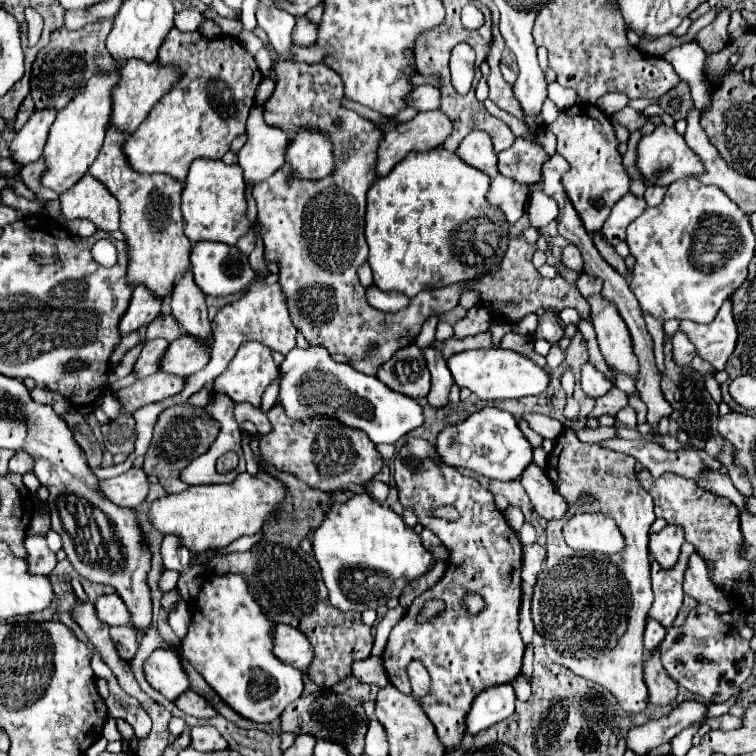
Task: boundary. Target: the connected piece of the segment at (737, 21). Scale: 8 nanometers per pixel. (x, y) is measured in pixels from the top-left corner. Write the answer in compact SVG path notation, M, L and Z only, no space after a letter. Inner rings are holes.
M733 12L731 14L731 24L729 24L729 36L739 38L745 30L747 30L747 22L743 20L741 12Z

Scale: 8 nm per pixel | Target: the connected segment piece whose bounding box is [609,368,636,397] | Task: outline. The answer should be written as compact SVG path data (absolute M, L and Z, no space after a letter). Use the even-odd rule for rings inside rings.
M609 368L613 374L615 374L615 377L617 378L617 384L616 387L620 388L621 390L624 390L626 395L628 397L632 397L635 395L635 389L636 389L636 383L635 380L632 378L629 378L626 374L621 374L620 372L617 372L616 370L613 370L613 368Z

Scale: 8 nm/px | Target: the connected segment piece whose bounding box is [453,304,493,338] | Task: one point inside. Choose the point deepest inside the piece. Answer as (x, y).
(476, 321)

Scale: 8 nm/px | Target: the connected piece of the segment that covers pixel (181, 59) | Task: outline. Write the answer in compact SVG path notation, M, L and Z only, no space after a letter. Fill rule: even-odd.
M171 28L167 40L163 40L163 48L159 48L159 60L171 62L171 52L175 62L185 68L183 80L151 110L145 122L127 138L123 152L129 158L129 164L143 174L165 172L177 178L179 182L185 180L187 170L195 158L223 158L225 152L231 148L231 140L245 132L245 120L253 106L255 90L263 80L253 56L239 44L237 38L231 36L217 36L205 38L201 32L179 32Z

